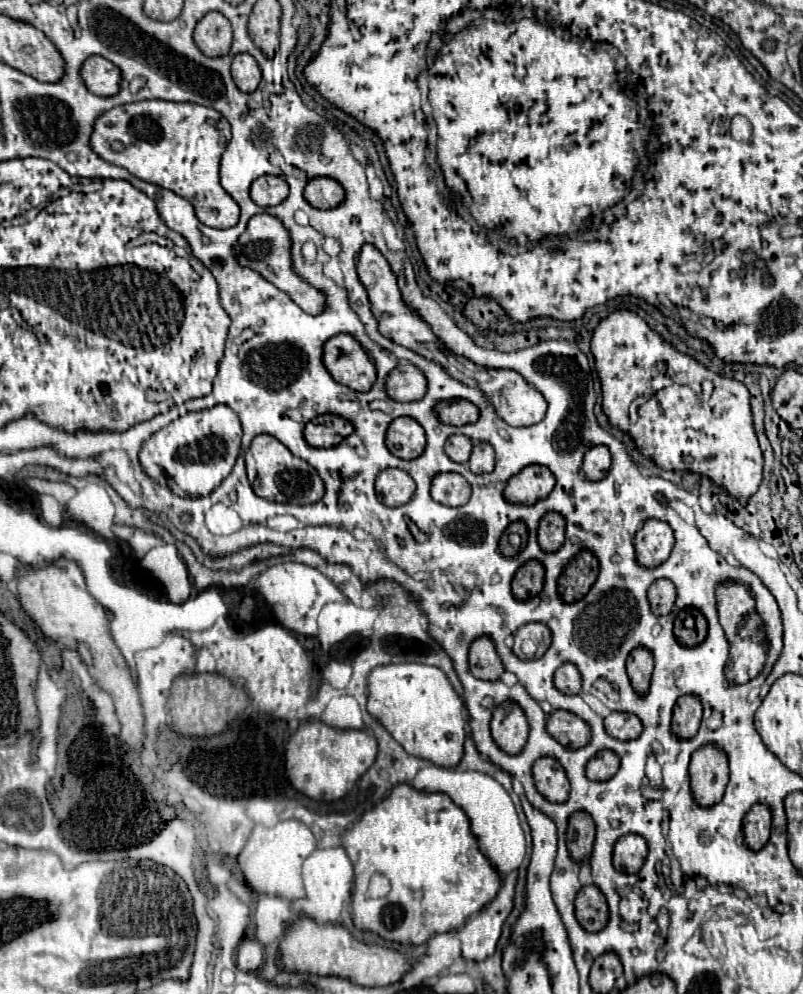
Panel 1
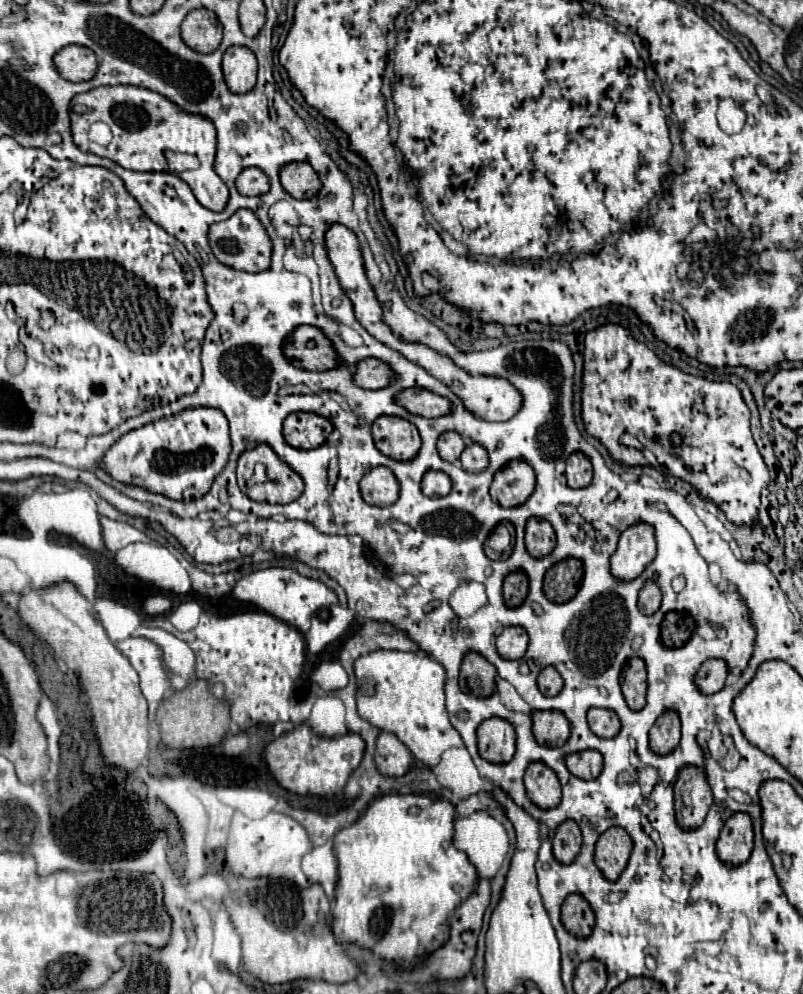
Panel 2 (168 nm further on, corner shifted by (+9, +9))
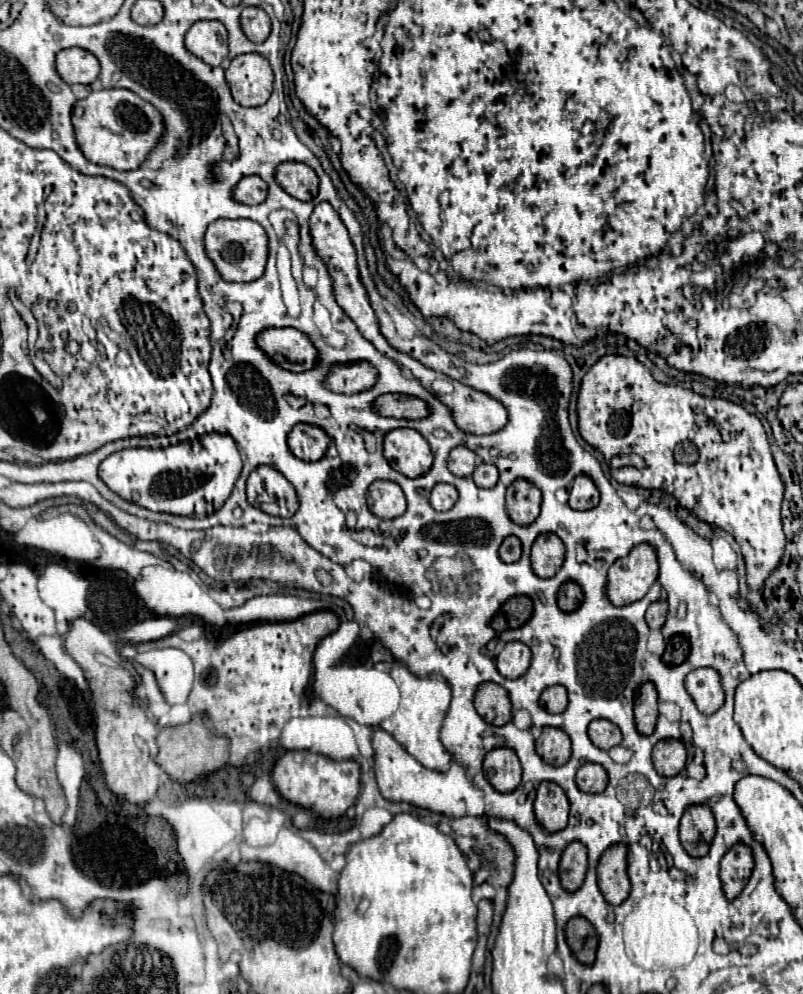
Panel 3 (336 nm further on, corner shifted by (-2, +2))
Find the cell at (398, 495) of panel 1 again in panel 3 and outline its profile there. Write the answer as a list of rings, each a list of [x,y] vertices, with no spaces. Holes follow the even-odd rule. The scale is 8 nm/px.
[[[376,480],[368,488],[368,508],[378,518],[396,518],[406,510],[406,496],[396,482]]]

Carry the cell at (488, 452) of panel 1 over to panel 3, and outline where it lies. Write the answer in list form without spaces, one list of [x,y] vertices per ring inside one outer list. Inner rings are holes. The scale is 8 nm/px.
[[[480,464],[472,472],[472,478],[480,488],[492,488],[498,482],[498,468],[494,464]]]

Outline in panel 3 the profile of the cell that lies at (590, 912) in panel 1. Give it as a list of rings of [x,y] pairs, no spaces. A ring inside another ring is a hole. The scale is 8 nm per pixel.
[[[574,916],[566,924],[566,940],[582,964],[592,964],[598,950],[598,934],[584,916]]]

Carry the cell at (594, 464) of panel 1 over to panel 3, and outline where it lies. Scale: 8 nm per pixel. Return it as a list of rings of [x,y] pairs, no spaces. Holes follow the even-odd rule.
[[[586,474],[576,476],[574,486],[572,486],[572,490],[570,490],[570,500],[568,500],[568,504],[570,504],[574,510],[588,510],[588,508],[596,506],[598,500],[600,500],[600,492],[598,492],[596,484],[594,484]]]

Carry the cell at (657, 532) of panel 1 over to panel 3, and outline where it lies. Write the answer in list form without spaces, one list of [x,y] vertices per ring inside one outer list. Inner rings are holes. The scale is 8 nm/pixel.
[[[638,544],[608,570],[608,598],[616,606],[640,600],[658,578],[658,554],[652,544]]]

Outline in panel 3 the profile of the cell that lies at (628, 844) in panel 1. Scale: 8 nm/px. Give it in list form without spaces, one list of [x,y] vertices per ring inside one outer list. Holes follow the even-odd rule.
[[[628,844],[610,846],[598,864],[598,886],[610,904],[622,904],[630,894]]]

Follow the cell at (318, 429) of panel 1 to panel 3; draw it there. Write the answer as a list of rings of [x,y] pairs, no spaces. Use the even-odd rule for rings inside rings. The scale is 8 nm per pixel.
[[[296,424],[288,434],[288,446],[292,454],[306,462],[320,460],[326,454],[330,442],[332,438],[320,426],[312,424]]]

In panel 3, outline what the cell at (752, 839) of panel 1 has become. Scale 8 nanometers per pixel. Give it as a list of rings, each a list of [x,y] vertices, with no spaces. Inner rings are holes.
[[[744,842],[734,844],[722,858],[720,864],[720,880],[724,884],[724,892],[728,900],[740,894],[744,888],[744,882],[748,882],[750,874],[754,870],[754,854],[752,848]]]

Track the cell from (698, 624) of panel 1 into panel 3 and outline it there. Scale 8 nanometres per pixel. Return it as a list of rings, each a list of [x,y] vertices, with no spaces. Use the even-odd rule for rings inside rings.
[[[676,634],[676,636],[672,636],[668,640],[662,660],[666,664],[670,664],[670,666],[676,666],[676,664],[682,664],[688,654],[690,654],[690,640],[688,640],[688,636]]]

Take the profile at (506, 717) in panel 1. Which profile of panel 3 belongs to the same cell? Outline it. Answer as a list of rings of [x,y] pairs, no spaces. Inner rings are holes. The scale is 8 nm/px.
[[[494,748],[484,758],[484,774],[500,792],[512,792],[522,778],[522,766],[512,748]]]

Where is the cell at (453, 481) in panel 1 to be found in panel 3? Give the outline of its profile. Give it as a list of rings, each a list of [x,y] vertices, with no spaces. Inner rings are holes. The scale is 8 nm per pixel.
[[[436,484],[436,486],[432,488],[430,504],[432,504],[436,510],[450,510],[456,500],[458,500],[458,490],[456,490],[452,484]]]

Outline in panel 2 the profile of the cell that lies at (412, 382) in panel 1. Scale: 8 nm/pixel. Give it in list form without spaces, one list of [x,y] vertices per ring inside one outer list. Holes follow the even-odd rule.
[[[363,359],[355,369],[355,385],[361,389],[381,389],[391,379],[391,369],[379,359]]]

